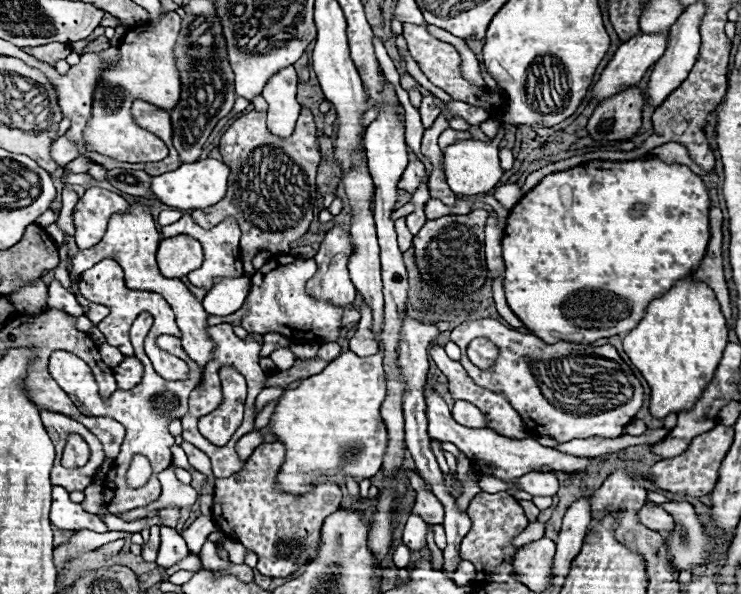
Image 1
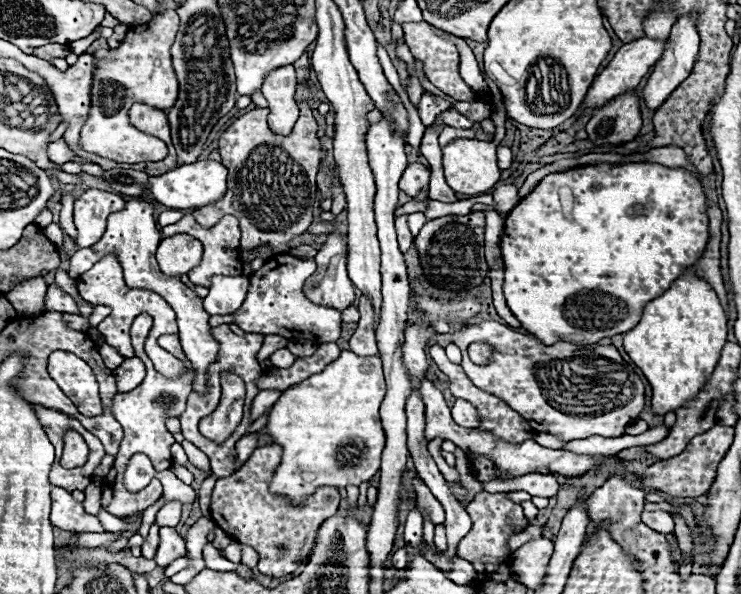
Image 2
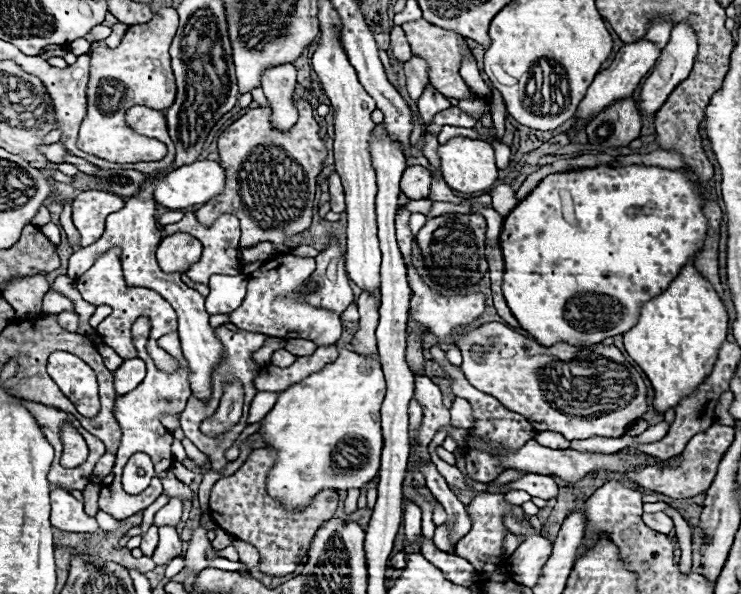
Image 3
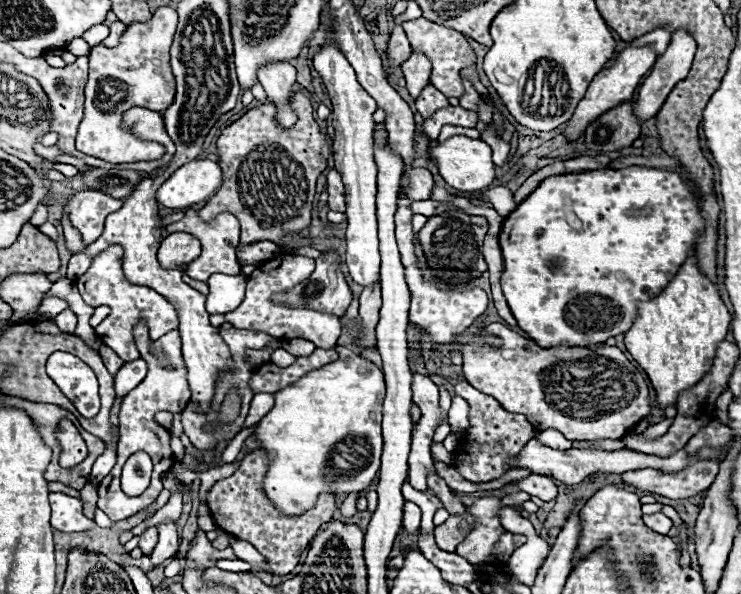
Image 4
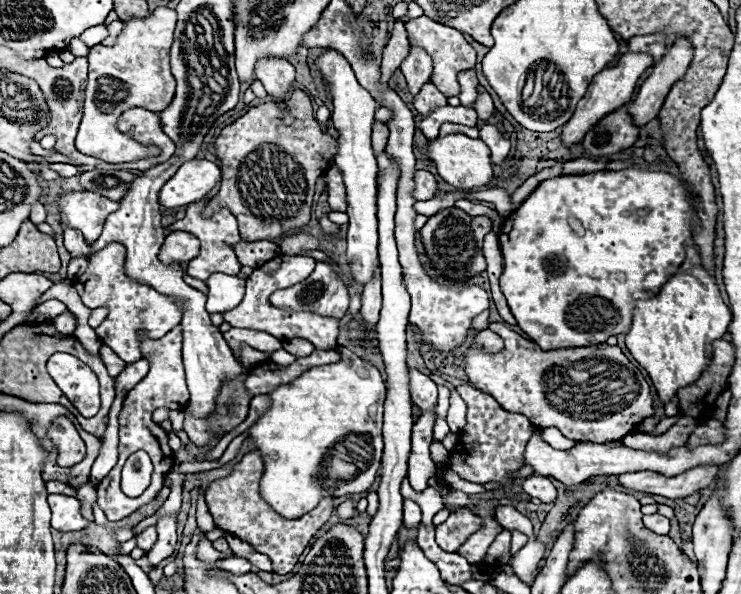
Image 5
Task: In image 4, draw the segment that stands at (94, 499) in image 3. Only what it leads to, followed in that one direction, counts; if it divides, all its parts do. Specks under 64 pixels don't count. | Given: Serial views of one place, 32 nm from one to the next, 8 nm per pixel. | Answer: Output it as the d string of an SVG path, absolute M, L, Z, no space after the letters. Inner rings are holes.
M88 484L80 490L80 496L82 496L82 502L84 502L84 514L88 518L94 518L94 510L96 510L96 500L98 500L98 488Z

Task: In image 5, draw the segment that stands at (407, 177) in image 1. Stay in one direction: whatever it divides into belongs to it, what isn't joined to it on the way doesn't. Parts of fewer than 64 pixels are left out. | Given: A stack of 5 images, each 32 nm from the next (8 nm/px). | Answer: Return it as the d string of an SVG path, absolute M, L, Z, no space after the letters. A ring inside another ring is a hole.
M416 170L414 172L414 190L412 196L416 200L430 200L436 192L436 180L428 170Z

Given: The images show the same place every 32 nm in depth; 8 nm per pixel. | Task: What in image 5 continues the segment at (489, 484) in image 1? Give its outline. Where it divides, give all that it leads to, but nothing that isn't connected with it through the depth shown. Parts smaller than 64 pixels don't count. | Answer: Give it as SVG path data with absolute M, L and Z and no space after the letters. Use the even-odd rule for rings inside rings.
M538 474L528 476L528 478L522 482L522 490L524 490L526 494L530 494L532 498L540 498L544 504L556 500L556 486L554 486L552 480L546 478L546 476L538 476Z

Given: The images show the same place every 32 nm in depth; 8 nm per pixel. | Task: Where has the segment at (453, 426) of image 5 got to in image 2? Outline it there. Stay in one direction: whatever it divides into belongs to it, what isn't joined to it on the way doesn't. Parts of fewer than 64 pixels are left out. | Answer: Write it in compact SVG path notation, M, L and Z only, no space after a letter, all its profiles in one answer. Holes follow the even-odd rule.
M456 400L451 408L451 415L456 424L465 428L478 428L480 416L476 408L466 400Z

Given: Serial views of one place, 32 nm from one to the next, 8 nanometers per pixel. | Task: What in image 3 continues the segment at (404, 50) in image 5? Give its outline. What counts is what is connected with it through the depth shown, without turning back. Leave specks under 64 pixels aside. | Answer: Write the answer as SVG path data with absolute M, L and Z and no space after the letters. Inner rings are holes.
M394 26L392 28L392 56L398 62L408 62L412 58L410 46L408 46L408 42L404 38L404 30L400 26Z

